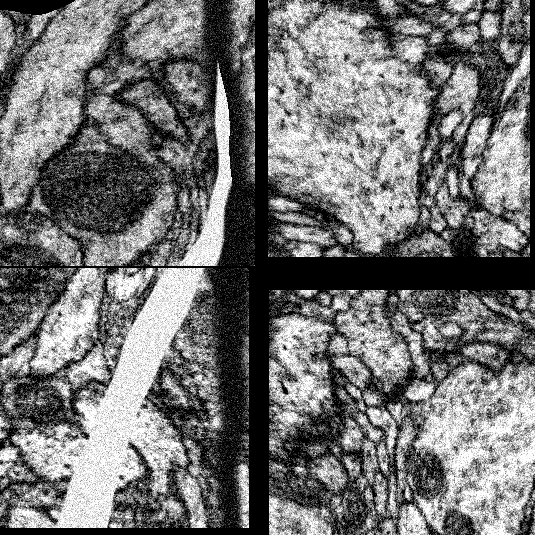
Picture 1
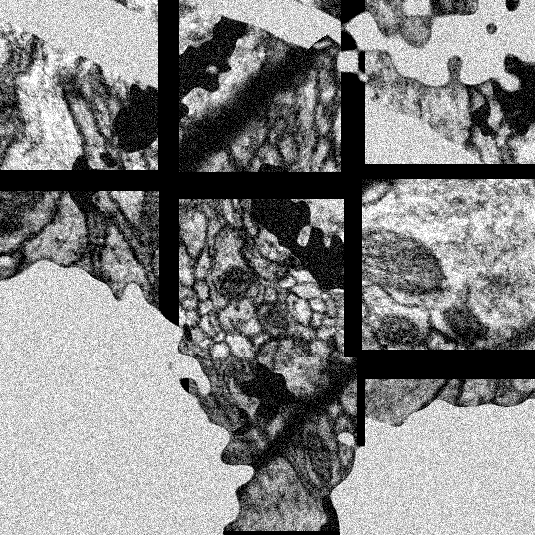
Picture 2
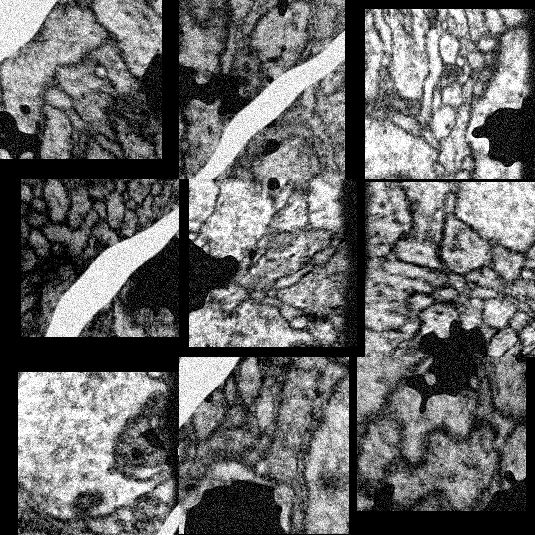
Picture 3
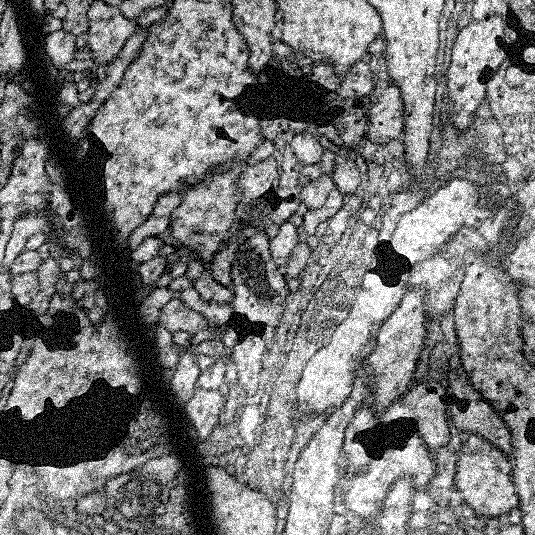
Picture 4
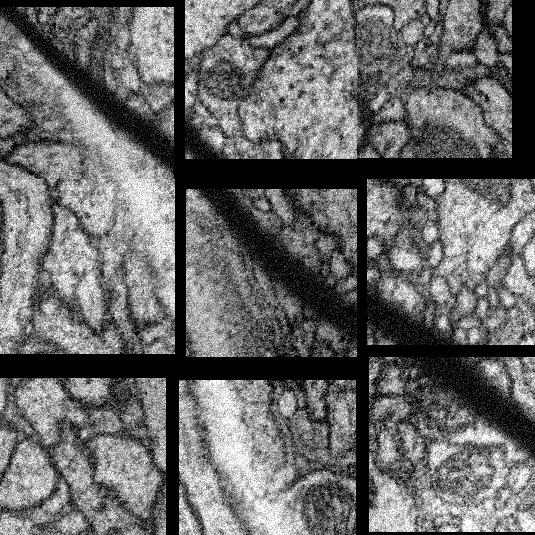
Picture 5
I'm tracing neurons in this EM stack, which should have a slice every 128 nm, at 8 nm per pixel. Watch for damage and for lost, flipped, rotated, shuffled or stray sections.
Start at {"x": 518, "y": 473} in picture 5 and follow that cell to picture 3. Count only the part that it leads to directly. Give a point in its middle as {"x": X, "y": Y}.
{"x": 109, "y": 526}

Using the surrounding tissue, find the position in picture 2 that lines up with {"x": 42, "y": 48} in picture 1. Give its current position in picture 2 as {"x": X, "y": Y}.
{"x": 27, "y": 63}

